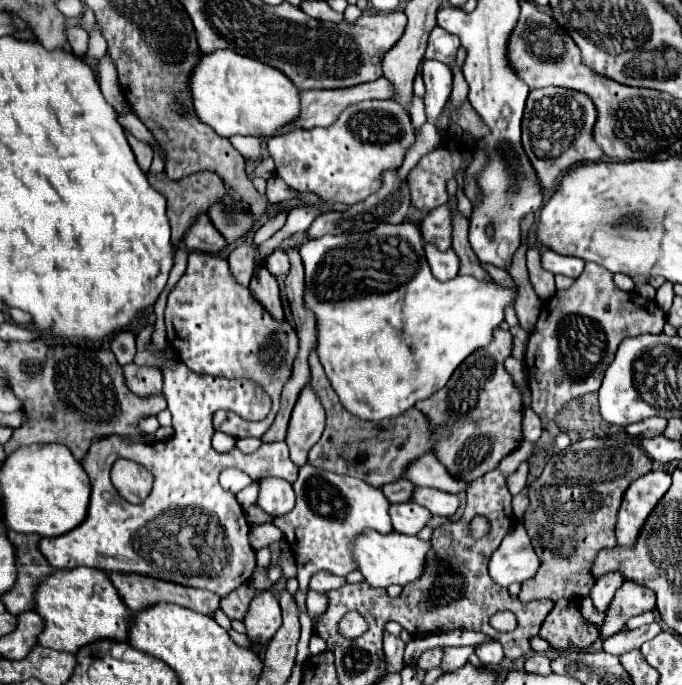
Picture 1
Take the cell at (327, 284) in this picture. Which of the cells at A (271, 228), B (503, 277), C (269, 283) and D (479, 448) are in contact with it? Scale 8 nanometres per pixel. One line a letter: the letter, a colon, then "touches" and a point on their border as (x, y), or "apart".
A: apart
B: touches (503, 286)
C: apart
D: touches (458, 366)

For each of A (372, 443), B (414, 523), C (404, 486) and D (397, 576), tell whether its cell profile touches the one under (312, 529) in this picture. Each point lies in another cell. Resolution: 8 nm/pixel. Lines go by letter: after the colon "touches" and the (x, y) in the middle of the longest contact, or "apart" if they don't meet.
A: touches (344, 474)
B: touches (390, 517)
C: touches (385, 496)
D: touches (361, 534)

